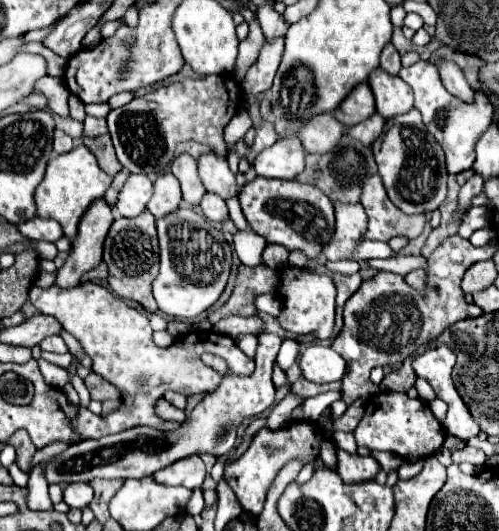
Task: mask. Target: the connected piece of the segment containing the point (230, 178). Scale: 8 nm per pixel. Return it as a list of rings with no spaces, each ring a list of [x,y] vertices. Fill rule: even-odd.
[[[214,151],[202,153],[198,157],[198,173],[206,191],[220,195],[222,199],[236,195],[236,177],[228,167],[224,157],[218,157]]]

